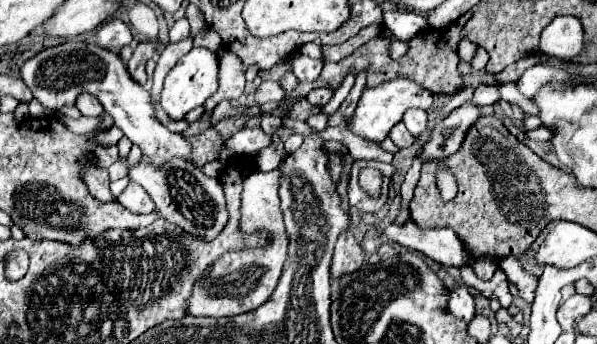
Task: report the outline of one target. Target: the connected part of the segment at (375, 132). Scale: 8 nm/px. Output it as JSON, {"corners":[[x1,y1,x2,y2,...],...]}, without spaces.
{"corners":[[395,78,395,80,389,80,377,88,367,88,367,92,361,96,359,104,357,104,357,110,353,114,353,124,351,124,351,130,365,138,365,140,371,140,371,142,381,142,389,130,403,120,403,114,409,110,409,108,421,108,421,110,429,110,433,106,433,92,427,90,427,88,421,88,419,84,413,84,405,78]]}

